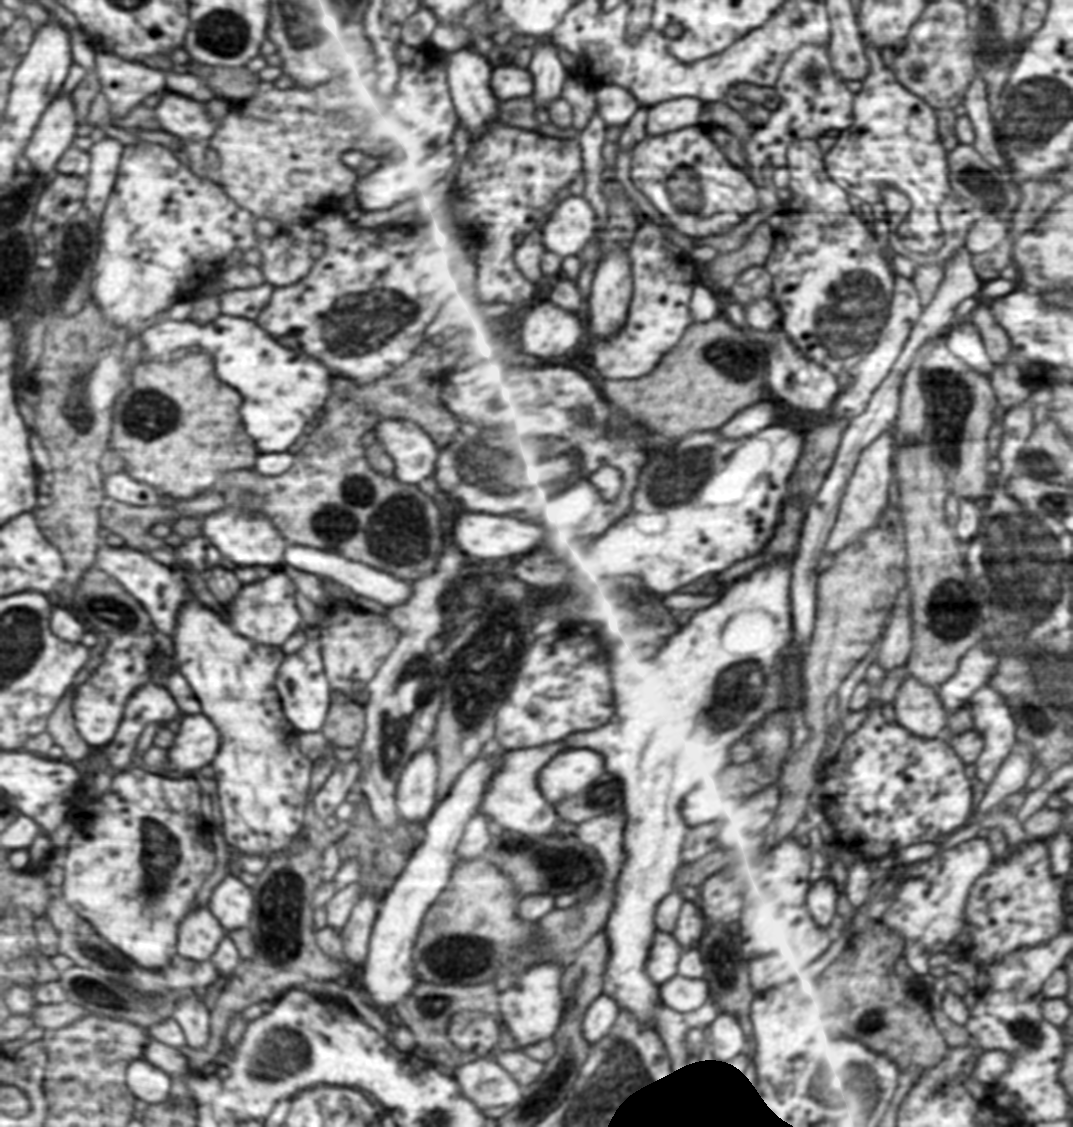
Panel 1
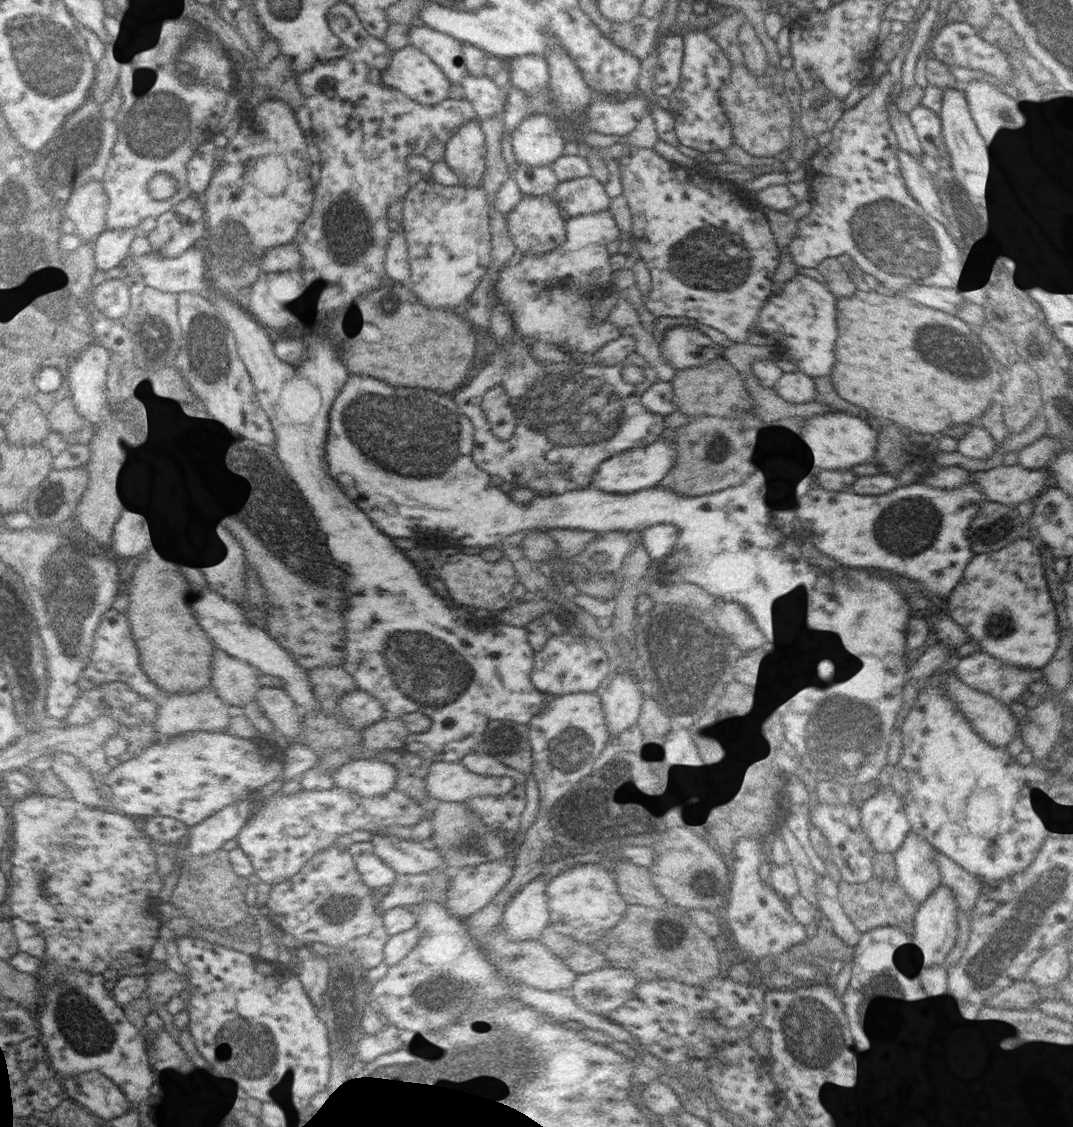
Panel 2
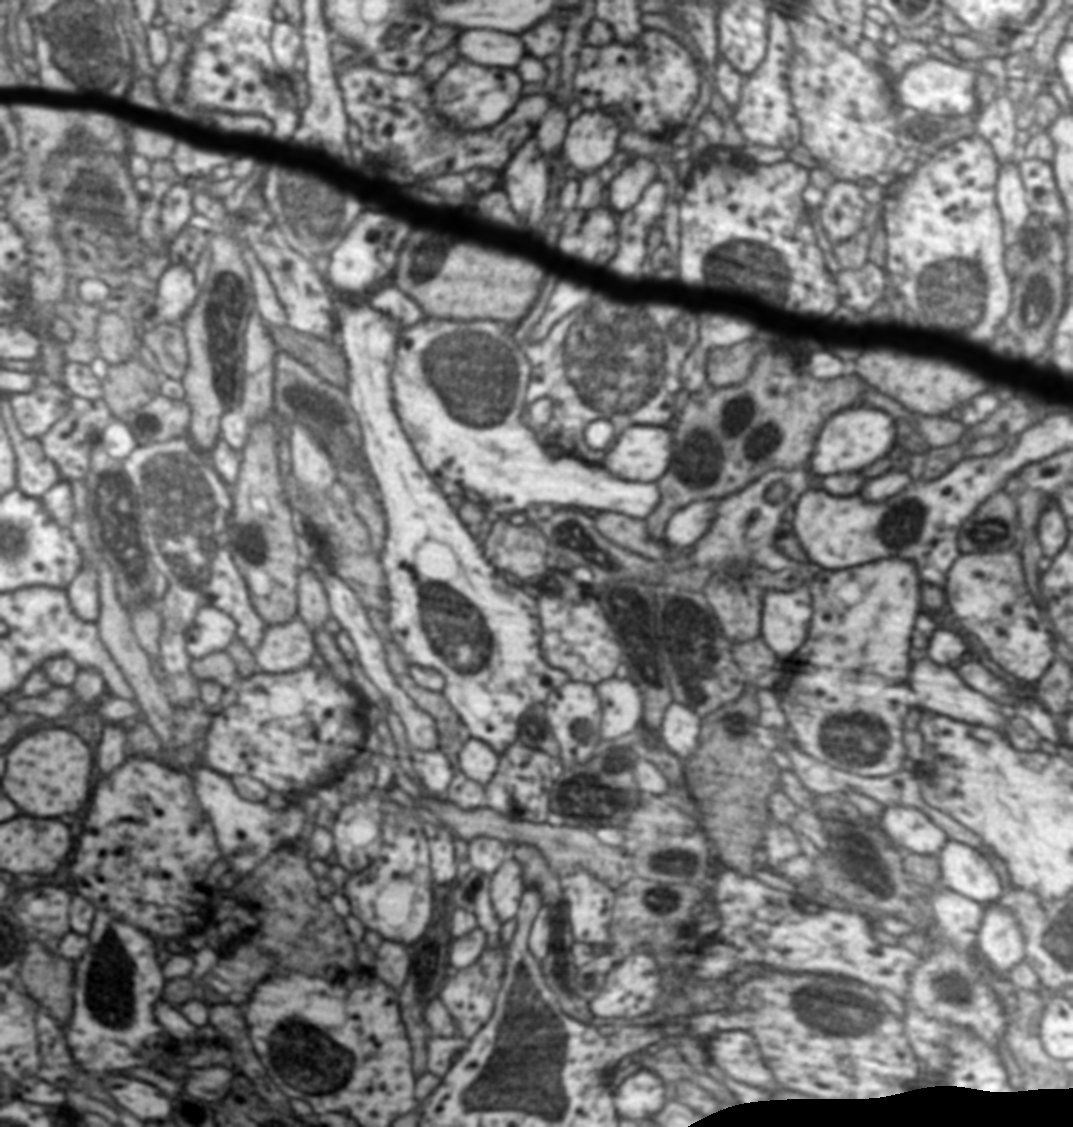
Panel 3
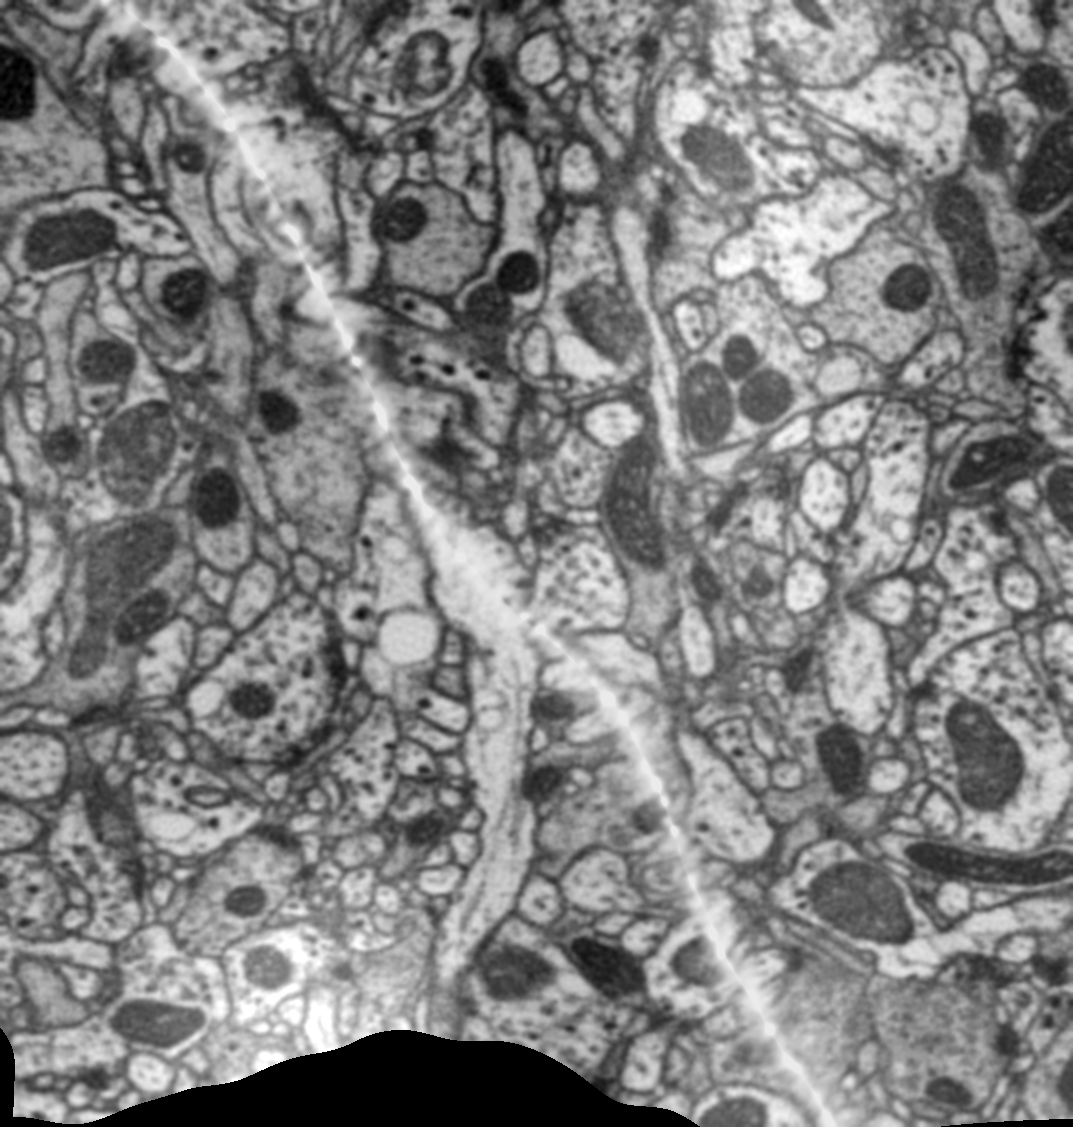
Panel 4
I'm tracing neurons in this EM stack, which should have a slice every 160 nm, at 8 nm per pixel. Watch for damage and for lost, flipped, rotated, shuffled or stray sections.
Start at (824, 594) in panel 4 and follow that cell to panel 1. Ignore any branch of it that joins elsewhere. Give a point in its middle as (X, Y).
(302, 690)

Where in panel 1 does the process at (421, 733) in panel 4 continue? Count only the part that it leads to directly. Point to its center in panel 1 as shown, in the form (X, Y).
(754, 814)

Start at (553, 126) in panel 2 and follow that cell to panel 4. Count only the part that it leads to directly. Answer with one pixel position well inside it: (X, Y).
(540, 58)

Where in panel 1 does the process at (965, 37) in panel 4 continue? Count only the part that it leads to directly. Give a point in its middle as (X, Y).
(105, 155)

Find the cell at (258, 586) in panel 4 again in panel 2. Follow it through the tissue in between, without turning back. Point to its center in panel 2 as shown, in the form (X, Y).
(201, 712)

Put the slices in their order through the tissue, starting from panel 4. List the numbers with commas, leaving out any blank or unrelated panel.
4, 1, 3, 2

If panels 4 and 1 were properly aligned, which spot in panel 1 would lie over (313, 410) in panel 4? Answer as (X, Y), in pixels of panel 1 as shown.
(846, 526)

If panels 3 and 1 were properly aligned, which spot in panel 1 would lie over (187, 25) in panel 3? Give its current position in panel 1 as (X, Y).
(936, 103)

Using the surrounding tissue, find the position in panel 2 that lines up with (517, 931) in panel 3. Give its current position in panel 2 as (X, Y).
(475, 939)

